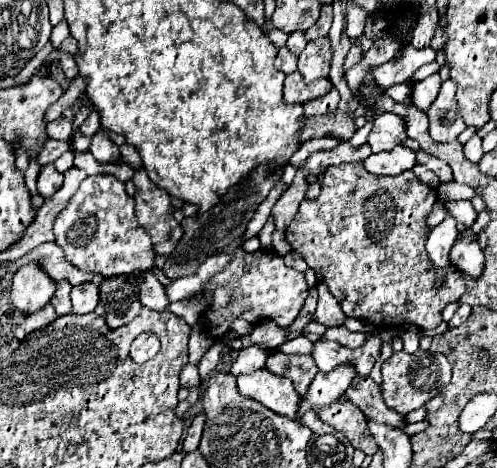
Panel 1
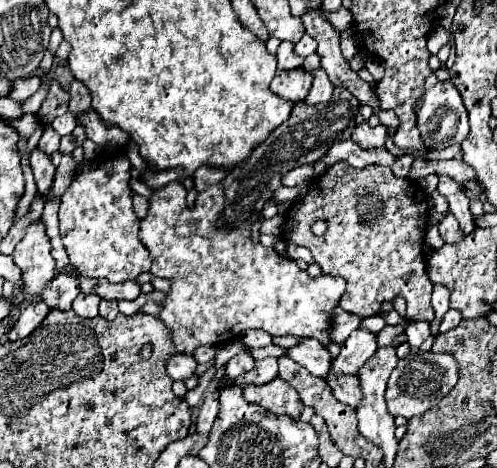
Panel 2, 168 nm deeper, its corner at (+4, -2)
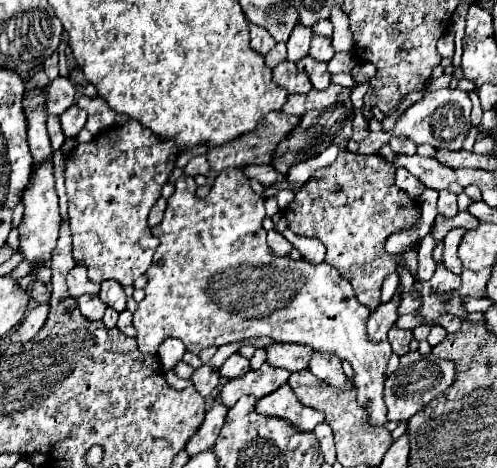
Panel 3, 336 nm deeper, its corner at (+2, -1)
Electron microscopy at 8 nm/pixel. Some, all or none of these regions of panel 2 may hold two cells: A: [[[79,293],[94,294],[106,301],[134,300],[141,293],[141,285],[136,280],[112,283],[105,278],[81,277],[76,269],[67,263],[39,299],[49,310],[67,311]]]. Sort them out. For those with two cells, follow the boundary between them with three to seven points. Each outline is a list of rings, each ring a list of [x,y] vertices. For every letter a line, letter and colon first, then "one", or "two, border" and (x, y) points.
A: two, border (60, 273), (68, 273), (74, 277), (78, 282), (81, 292)

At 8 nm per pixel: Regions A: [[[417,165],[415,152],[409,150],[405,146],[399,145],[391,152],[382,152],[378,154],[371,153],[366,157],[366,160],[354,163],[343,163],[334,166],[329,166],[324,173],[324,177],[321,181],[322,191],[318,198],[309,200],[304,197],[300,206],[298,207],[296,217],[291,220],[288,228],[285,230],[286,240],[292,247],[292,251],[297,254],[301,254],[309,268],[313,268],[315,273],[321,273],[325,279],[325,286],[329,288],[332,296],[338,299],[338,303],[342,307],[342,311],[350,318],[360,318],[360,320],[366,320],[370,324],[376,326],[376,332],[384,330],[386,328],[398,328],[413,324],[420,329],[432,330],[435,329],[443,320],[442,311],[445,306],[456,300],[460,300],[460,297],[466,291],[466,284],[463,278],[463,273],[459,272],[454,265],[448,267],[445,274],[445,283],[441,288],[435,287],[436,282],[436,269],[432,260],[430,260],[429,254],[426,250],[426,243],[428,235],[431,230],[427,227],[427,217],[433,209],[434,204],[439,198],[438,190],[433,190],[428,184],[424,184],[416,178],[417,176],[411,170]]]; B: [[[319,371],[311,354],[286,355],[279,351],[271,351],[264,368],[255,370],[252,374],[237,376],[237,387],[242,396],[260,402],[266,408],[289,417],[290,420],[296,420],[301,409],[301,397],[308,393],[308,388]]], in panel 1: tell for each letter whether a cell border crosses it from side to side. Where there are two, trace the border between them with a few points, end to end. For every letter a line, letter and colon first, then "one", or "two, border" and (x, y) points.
A: two, border (360, 163), (375, 174), (391, 175), (399, 174), (404, 170), (410, 171)
B: two, border (264, 367), (278, 375), (287, 377), (300, 397)

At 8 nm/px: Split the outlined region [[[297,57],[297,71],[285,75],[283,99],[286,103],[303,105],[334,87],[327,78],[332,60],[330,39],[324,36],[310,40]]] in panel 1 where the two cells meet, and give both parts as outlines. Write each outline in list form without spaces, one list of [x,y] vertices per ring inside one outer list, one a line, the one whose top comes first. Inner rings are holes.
[[[327,36],[309,41],[298,56],[297,71],[306,83],[327,78],[331,70],[332,47]]]
[[[300,71],[285,75],[283,99],[286,103],[304,104],[328,93],[334,86],[328,78],[313,80],[306,83]]]

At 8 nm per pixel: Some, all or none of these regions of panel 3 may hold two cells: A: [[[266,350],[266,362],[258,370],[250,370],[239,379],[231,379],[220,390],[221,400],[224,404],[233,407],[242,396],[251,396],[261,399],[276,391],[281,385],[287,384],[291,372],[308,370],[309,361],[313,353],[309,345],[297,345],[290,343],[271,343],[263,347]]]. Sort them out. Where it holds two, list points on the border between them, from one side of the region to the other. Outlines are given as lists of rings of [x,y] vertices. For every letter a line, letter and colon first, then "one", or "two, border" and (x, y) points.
A: two, border (266, 362), (272, 366), (283, 367), (291, 371)

